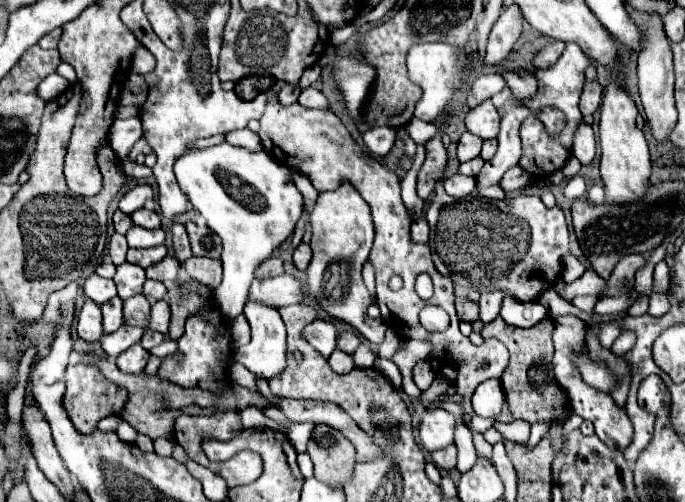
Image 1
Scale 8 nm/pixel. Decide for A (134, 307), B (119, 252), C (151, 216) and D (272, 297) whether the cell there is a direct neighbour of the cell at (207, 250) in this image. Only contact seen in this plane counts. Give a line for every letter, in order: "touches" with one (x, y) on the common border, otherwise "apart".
A: apart
B: apart
C: apart
D: apart

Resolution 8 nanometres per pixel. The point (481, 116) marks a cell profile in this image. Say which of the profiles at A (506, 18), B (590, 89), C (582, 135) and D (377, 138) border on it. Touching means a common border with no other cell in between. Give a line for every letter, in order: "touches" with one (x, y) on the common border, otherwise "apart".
A: apart
B: apart
C: apart
D: apart

